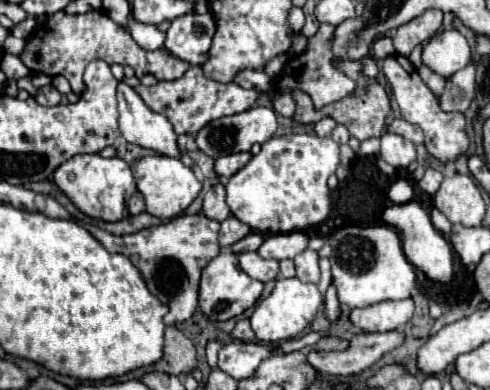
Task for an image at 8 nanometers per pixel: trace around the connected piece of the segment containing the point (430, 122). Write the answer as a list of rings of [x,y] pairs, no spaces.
[[[391,55],[383,61],[383,73],[393,89],[393,95],[397,99],[397,105],[399,105],[399,111],[401,111],[401,117],[409,123],[415,123],[423,129],[425,133],[425,147],[427,151],[443,161],[443,163],[449,163],[449,161],[455,161],[457,155],[465,153],[467,151],[467,145],[469,145],[469,139],[467,139],[467,133],[465,133],[465,117],[457,111],[453,113],[445,113],[441,111],[439,107],[439,101],[437,97],[429,91],[429,87],[421,81],[415,65],[403,57],[403,55]]]

